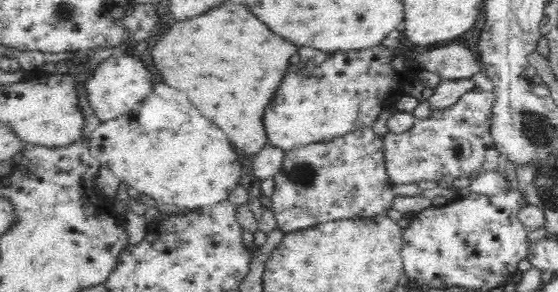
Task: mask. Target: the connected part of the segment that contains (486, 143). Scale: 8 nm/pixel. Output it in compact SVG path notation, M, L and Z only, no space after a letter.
M475 86L469 93L453 105L453 108L432 111L427 119L417 119L413 129L405 133L395 134L389 132L384 141L384 158L386 172L390 182L394 185L407 185L407 183L421 183L421 181L443 181L453 177L455 179L477 179L487 171L497 171L500 153L495 149L490 127L492 125L492 107L496 97L494 92L482 91Z

